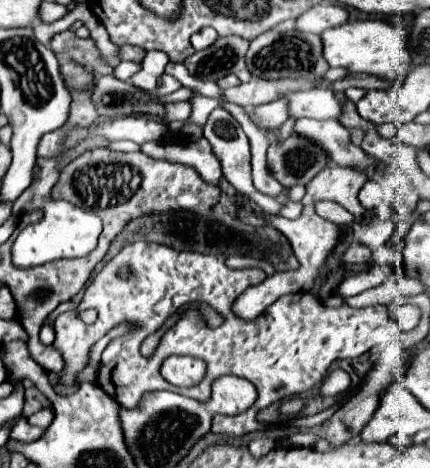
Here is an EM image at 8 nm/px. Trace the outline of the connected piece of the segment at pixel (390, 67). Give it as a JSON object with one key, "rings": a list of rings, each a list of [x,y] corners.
{"rings":[[[382,20],[346,22],[342,26],[322,32],[324,58],[328,60],[330,66],[342,66],[342,68],[350,68],[350,72],[372,74],[372,76],[378,76],[380,80],[394,82],[394,86],[400,88],[412,64],[404,38],[406,38],[406,32],[402,28],[382,22]]]}

